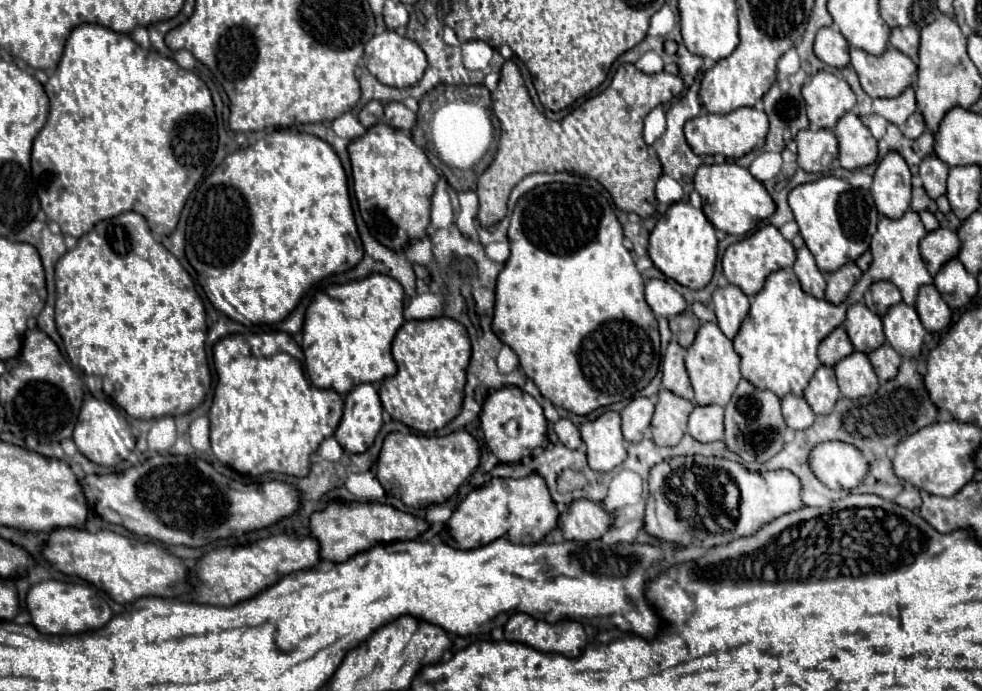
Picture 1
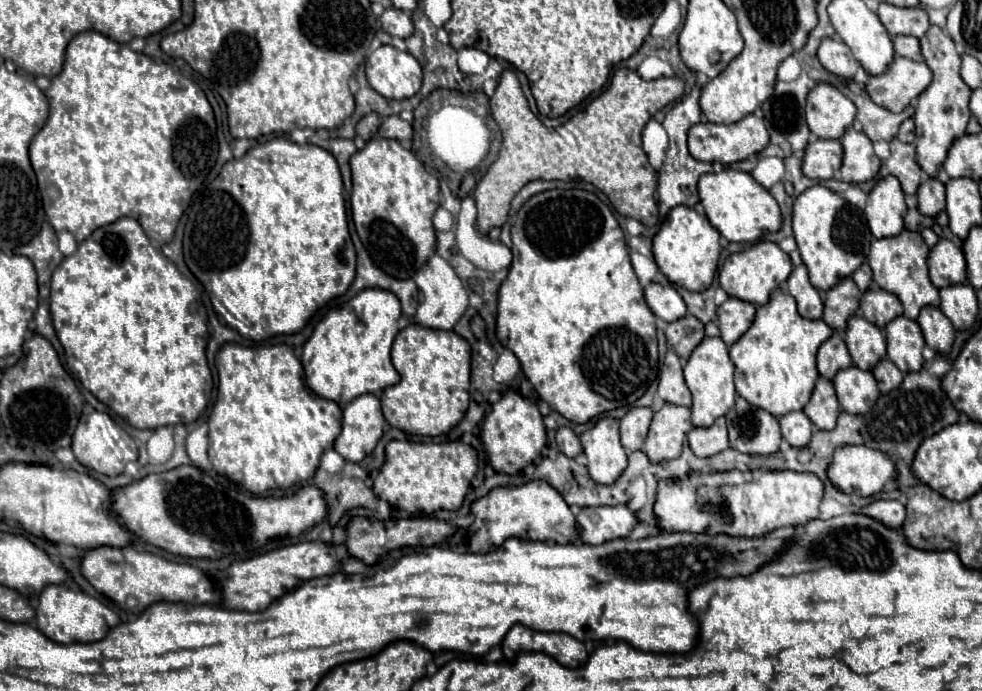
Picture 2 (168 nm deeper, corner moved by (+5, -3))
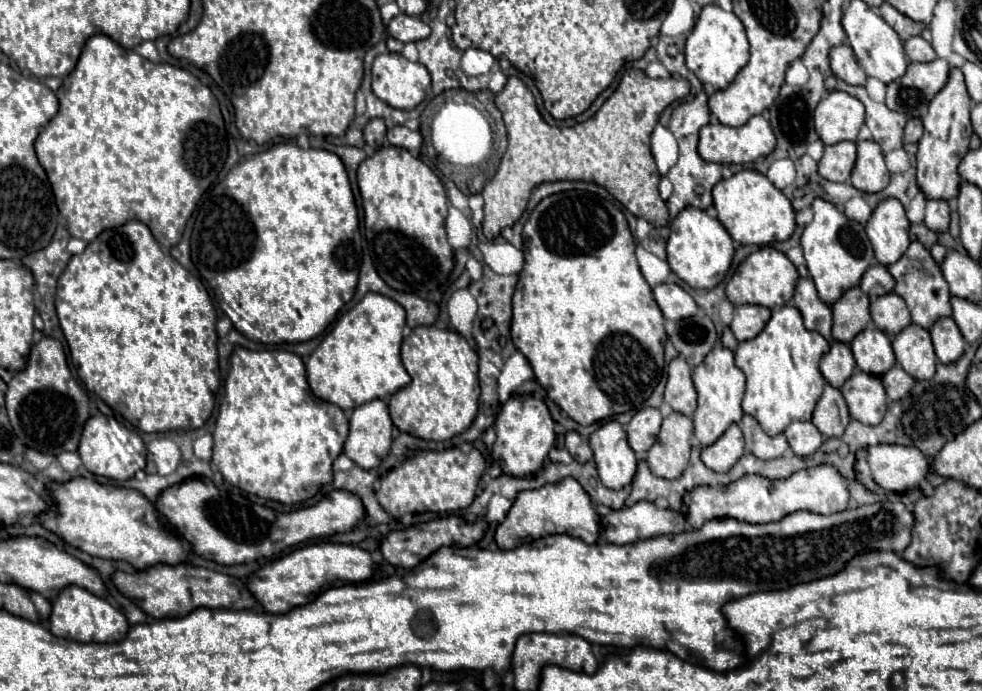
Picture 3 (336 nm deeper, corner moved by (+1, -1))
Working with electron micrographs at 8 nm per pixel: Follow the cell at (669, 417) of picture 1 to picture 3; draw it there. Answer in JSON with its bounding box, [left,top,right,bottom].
[647,412,693,480]

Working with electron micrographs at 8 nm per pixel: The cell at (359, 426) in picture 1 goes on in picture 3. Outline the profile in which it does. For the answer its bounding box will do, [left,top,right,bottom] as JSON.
[345,400,393,470]

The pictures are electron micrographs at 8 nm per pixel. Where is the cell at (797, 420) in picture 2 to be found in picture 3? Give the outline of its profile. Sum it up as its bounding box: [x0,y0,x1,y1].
[785,422,823,456]

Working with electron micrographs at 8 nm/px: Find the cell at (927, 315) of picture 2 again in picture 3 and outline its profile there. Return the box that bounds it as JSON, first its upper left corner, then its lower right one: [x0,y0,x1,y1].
[931,318,965,364]

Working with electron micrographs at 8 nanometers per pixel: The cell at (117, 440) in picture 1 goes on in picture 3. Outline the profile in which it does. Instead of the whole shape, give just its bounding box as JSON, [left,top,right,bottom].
[79,414,147,482]

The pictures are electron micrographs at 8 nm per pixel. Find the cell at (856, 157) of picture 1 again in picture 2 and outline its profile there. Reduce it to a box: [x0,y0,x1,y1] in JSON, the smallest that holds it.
[839,126,881,184]

